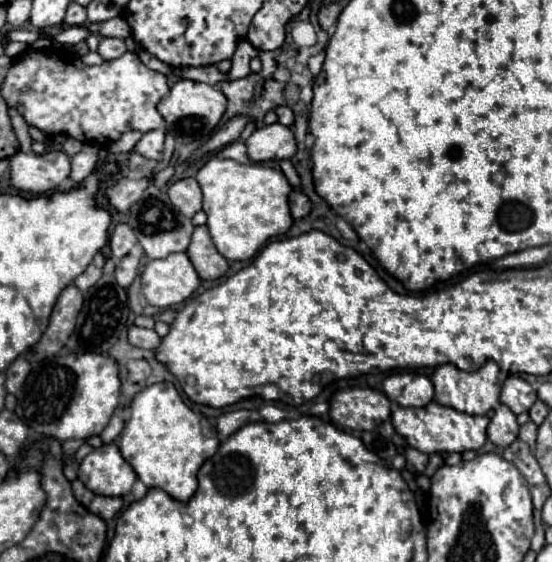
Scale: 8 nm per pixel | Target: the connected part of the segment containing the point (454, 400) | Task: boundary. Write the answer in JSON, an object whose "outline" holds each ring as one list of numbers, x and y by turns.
{"outline":[[488,361,484,367,480,367,474,373,468,371,460,371,454,365,440,365,436,367,434,375,432,375,432,383,434,383,434,401,446,407,452,407,456,411,464,411,468,415,486,415,490,409,496,409,500,405,498,397,500,397,500,369,494,361]]}

